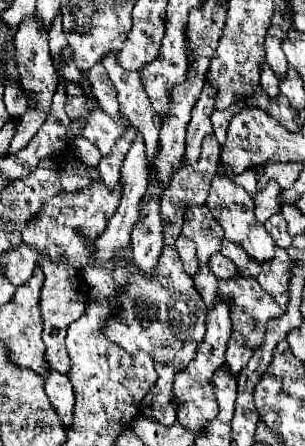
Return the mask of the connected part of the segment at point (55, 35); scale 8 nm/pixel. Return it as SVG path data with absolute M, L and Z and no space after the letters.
M56 18L56 22L52 22L52 30L50 30L50 52L54 56L54 64L58 62L60 58L60 52L62 48L66 46L66 36L62 32L62 22L60 18Z

